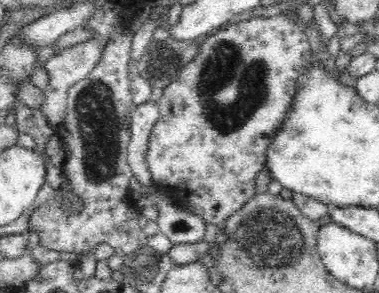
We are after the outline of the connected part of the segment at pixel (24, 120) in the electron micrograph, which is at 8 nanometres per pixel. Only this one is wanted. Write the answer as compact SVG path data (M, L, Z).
M18 107L16 114L16 124L18 132L29 134L36 142L37 149L45 150L45 146L55 130L49 124L46 115L41 109Z

